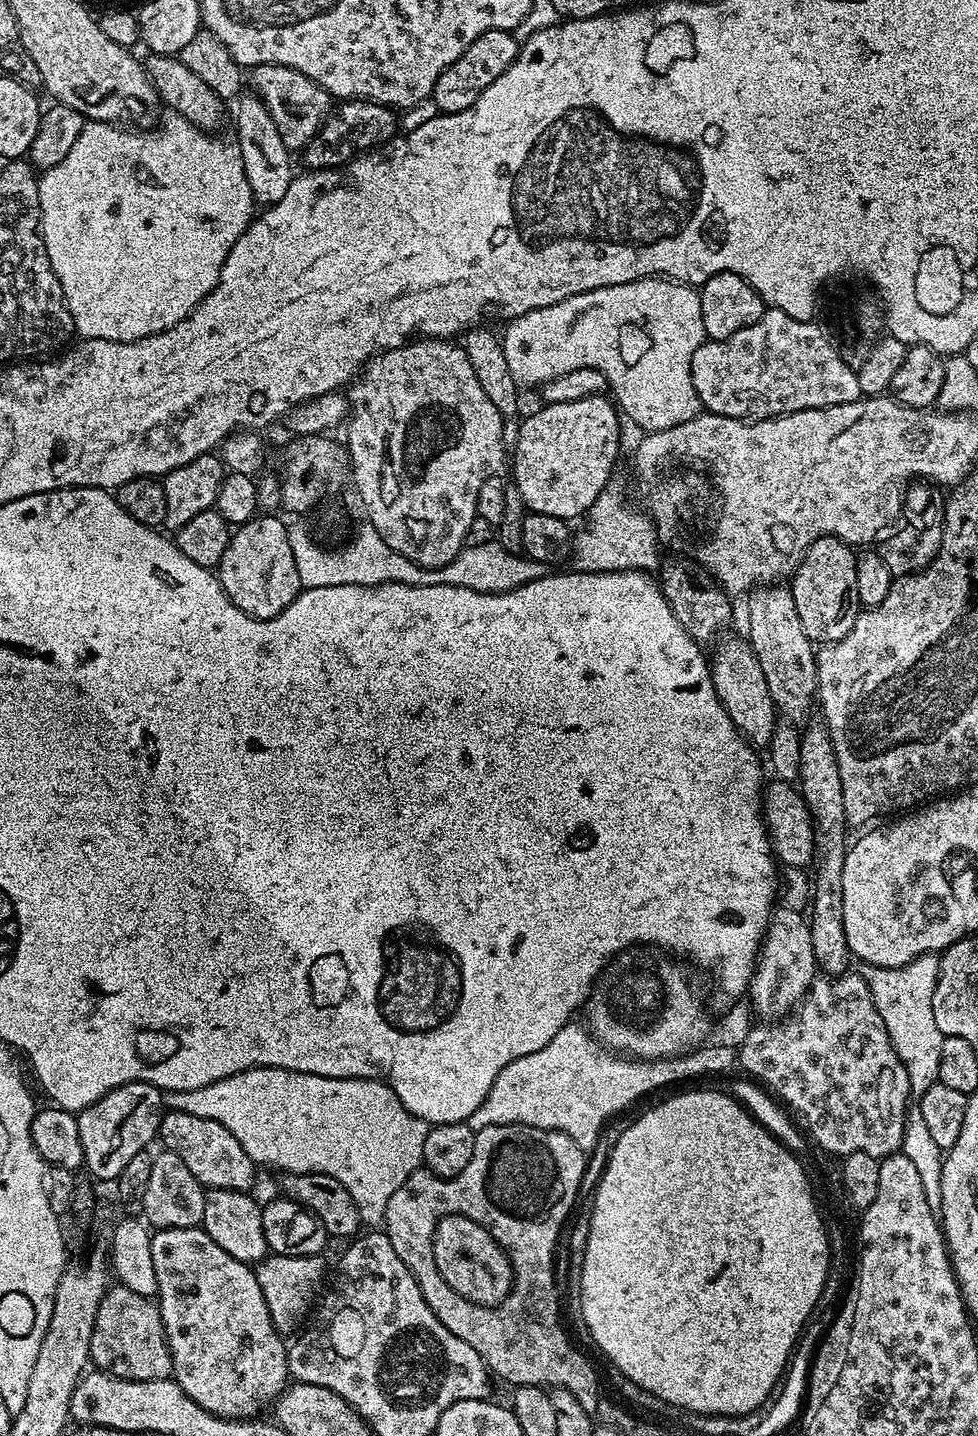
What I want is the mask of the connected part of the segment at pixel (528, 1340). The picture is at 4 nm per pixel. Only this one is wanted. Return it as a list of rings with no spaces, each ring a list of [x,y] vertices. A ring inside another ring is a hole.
[[[512,1124],[512,1125],[494,1125],[488,1126],[486,1129],[476,1133],[476,1141],[474,1142],[474,1158],[470,1158],[470,1162],[466,1165],[466,1170],[462,1170],[462,1174],[458,1174],[449,1180],[442,1180],[439,1176],[427,1170],[418,1170],[414,1174],[410,1174],[410,1178],[402,1188],[394,1190],[394,1194],[390,1197],[390,1202],[386,1202],[386,1214],[384,1215],[384,1222],[382,1225],[383,1231],[388,1233],[390,1242],[394,1245],[399,1245],[400,1232],[408,1240],[420,1240],[424,1236],[424,1232],[420,1228],[424,1228],[430,1222],[435,1222],[441,1216],[465,1216],[474,1222],[478,1222],[489,1232],[494,1238],[494,1242],[498,1242],[498,1246],[508,1256],[508,1260],[512,1264],[512,1289],[508,1291],[508,1297],[503,1302],[496,1305],[494,1308],[487,1308],[482,1304],[475,1304],[466,1298],[458,1295],[447,1282],[440,1277],[434,1262],[434,1254],[432,1253],[431,1243],[424,1242],[421,1248],[400,1248],[400,1256],[406,1262],[406,1266],[416,1276],[416,1281],[420,1284],[422,1290],[422,1298],[426,1298],[426,1302],[430,1306],[430,1310],[434,1310],[434,1314],[438,1318],[438,1322],[442,1322],[442,1326],[446,1326],[446,1330],[450,1330],[450,1334],[458,1334],[458,1338],[462,1338],[462,1342],[470,1342],[470,1346],[474,1346],[474,1350],[478,1350],[478,1354],[484,1363],[488,1365],[489,1373],[493,1377],[504,1376],[508,1372],[508,1364],[536,1364],[535,1379],[541,1385],[547,1386],[549,1389],[565,1388],[570,1390],[570,1394],[574,1394],[574,1398],[578,1398],[578,1403],[582,1405],[582,1410],[590,1413],[595,1413],[598,1402],[602,1397],[600,1391],[600,1380],[596,1377],[596,1372],[592,1369],[592,1364],[575,1348],[574,1345],[568,1341],[568,1336],[564,1333],[564,1328],[556,1319],[560,1316],[560,1308],[562,1312],[562,1292],[558,1287],[558,1256],[556,1260],[556,1243],[561,1243],[562,1233],[565,1231],[564,1219],[567,1216],[573,1215],[574,1209],[577,1207],[576,1195],[582,1192],[580,1183],[582,1182],[582,1174],[584,1173],[584,1162],[586,1159],[586,1152],[579,1148],[578,1143],[574,1142],[573,1138],[567,1136],[566,1133],[559,1132],[554,1129],[538,1129],[531,1128],[528,1125]]]

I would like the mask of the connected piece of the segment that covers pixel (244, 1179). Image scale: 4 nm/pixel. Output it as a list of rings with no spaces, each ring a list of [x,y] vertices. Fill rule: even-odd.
[[[183,1110],[165,1111],[160,1118],[158,1140],[167,1151],[178,1154],[182,1162],[190,1169],[190,1174],[198,1178],[205,1189],[225,1188],[235,1192],[248,1192],[256,1180],[257,1165],[252,1163],[250,1154],[242,1150],[242,1142],[222,1126],[222,1122],[214,1122],[210,1118],[195,1116]]]

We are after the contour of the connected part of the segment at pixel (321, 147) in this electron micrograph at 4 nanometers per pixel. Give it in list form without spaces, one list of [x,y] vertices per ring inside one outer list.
[[[346,100],[337,105],[331,114],[325,116],[318,138],[310,141],[303,153],[309,169],[338,168],[373,148],[379,148],[381,144],[387,144],[397,135],[397,113],[386,105],[376,104],[373,100]]]

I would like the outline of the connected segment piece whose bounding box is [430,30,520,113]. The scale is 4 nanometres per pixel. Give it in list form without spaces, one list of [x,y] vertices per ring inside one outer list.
[[[486,30],[486,34],[474,38],[474,42],[466,46],[464,53],[453,64],[442,70],[438,82],[434,82],[431,103],[436,103],[441,113],[466,110],[478,98],[478,94],[486,90],[490,82],[494,82],[494,78],[502,78],[505,70],[516,61],[519,52],[520,44],[511,31]]]

